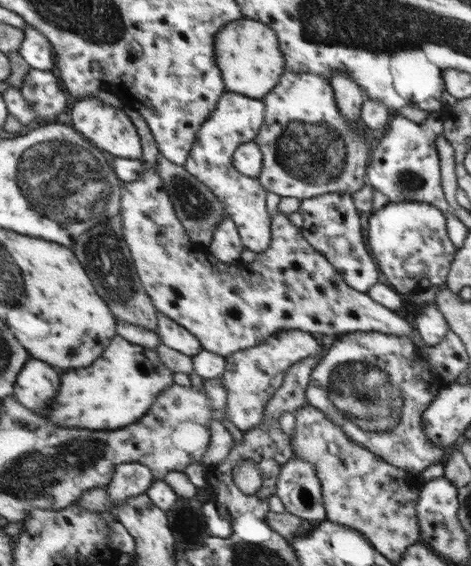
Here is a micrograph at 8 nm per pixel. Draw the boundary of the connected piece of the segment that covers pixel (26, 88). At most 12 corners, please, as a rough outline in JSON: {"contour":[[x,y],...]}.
{"contour":[[32,69],[22,83],[37,121],[68,107],[68,93],[51,70]]}

